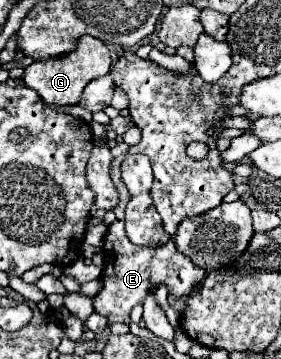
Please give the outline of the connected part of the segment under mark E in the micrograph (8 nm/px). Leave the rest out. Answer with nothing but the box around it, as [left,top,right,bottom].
[92,156,204,324]

